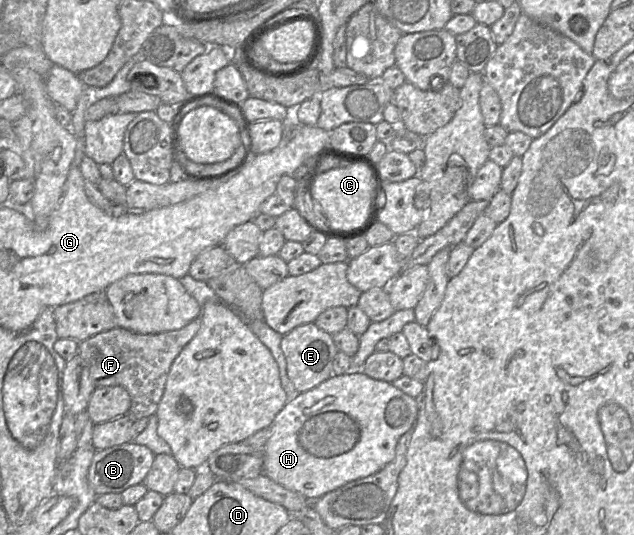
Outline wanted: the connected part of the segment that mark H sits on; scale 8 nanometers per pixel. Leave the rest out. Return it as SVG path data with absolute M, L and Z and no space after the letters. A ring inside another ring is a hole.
M351 370L343 375L332 374L327 380L315 388L303 393L295 393L288 400L283 409L275 416L270 425L271 437L265 444L263 450L264 461L262 474L285 488L304 495L309 500L316 500L324 494L333 491L348 482L375 474L391 462L395 456L399 438L411 428L414 428L418 412L418 398L413 398L407 395L390 382L373 379L361 370Z

